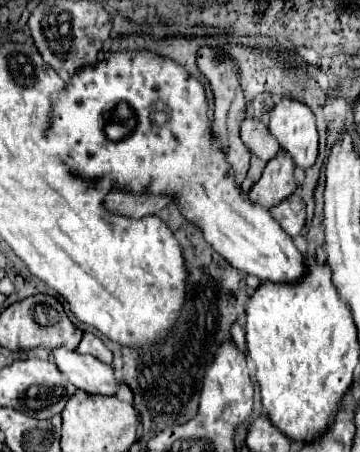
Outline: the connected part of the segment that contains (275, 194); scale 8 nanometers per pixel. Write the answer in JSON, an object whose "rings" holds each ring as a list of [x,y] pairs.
{"rings":[[[277,153],[267,163],[261,179],[249,191],[249,199],[263,205],[265,209],[271,209],[271,205],[277,205],[279,201],[287,199],[297,189],[293,171],[295,165],[289,153]]]}

